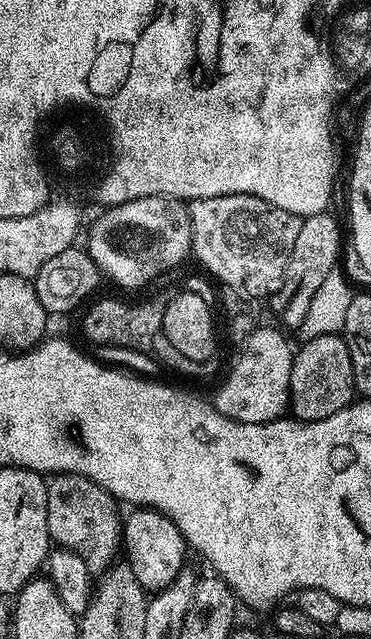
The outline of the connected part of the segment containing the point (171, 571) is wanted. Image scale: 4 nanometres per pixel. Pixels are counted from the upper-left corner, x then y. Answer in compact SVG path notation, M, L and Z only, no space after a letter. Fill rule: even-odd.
M132 509L122 523L122 555L131 564L140 586L148 593L160 592L170 585L180 570L186 567L184 554L189 554L190 548L184 542L182 533L170 517L160 511L151 509Z

